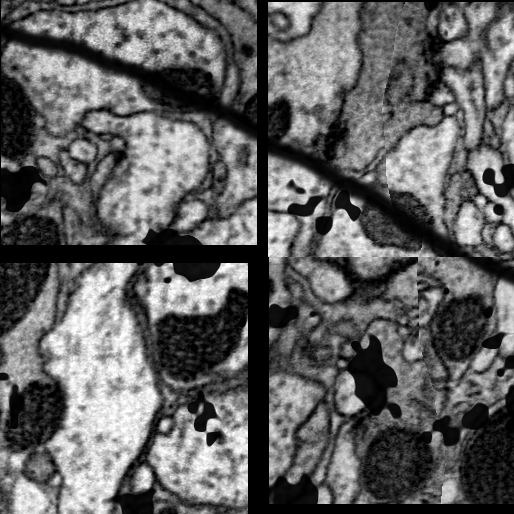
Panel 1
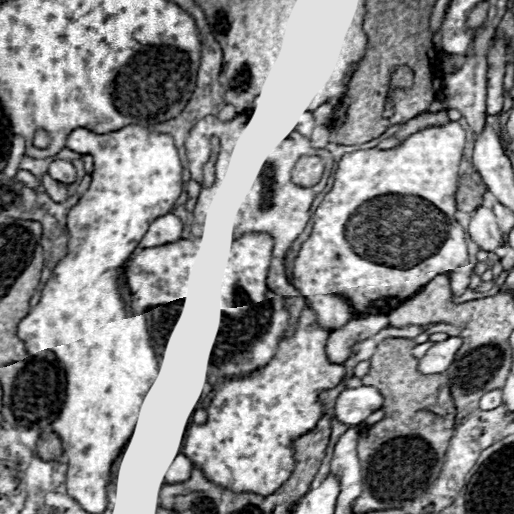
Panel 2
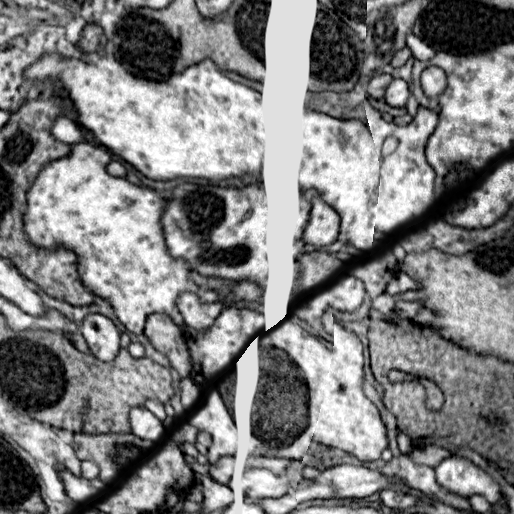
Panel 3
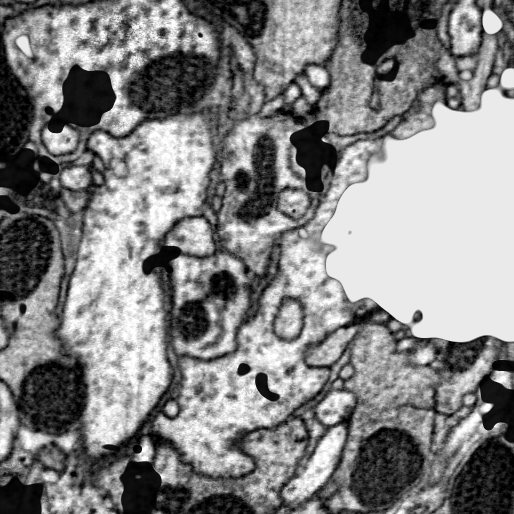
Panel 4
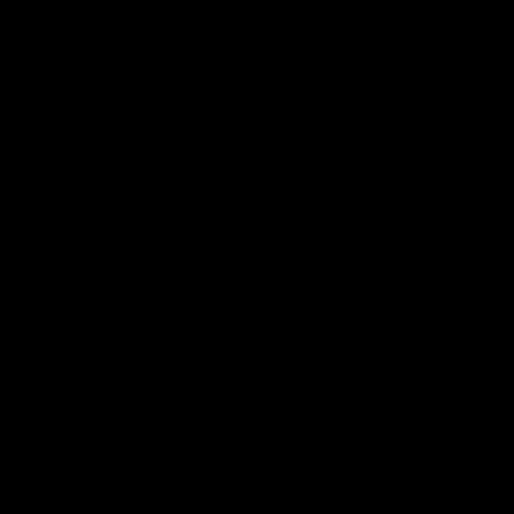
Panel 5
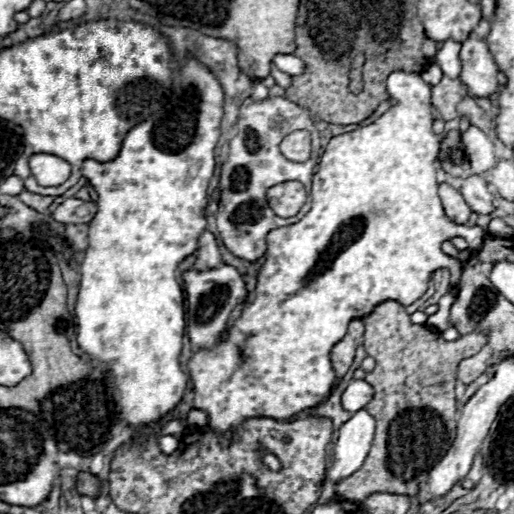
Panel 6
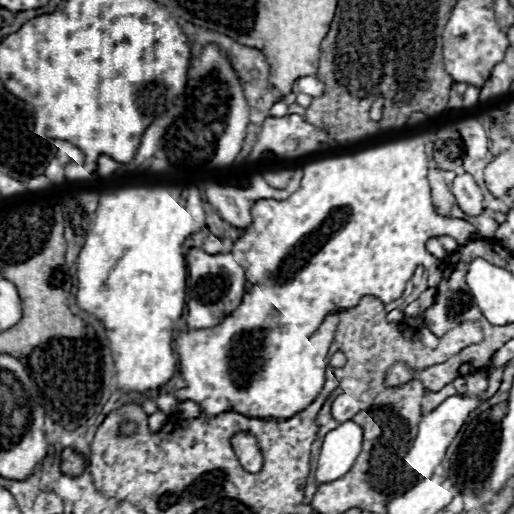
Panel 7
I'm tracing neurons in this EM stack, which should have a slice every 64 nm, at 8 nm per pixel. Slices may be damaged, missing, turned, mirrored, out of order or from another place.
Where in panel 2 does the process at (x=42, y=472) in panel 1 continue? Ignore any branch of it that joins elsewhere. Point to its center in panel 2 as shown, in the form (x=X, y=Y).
(x=50, y=448)

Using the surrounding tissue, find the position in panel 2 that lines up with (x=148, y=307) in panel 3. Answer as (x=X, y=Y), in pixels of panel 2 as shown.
(x=321, y=365)

